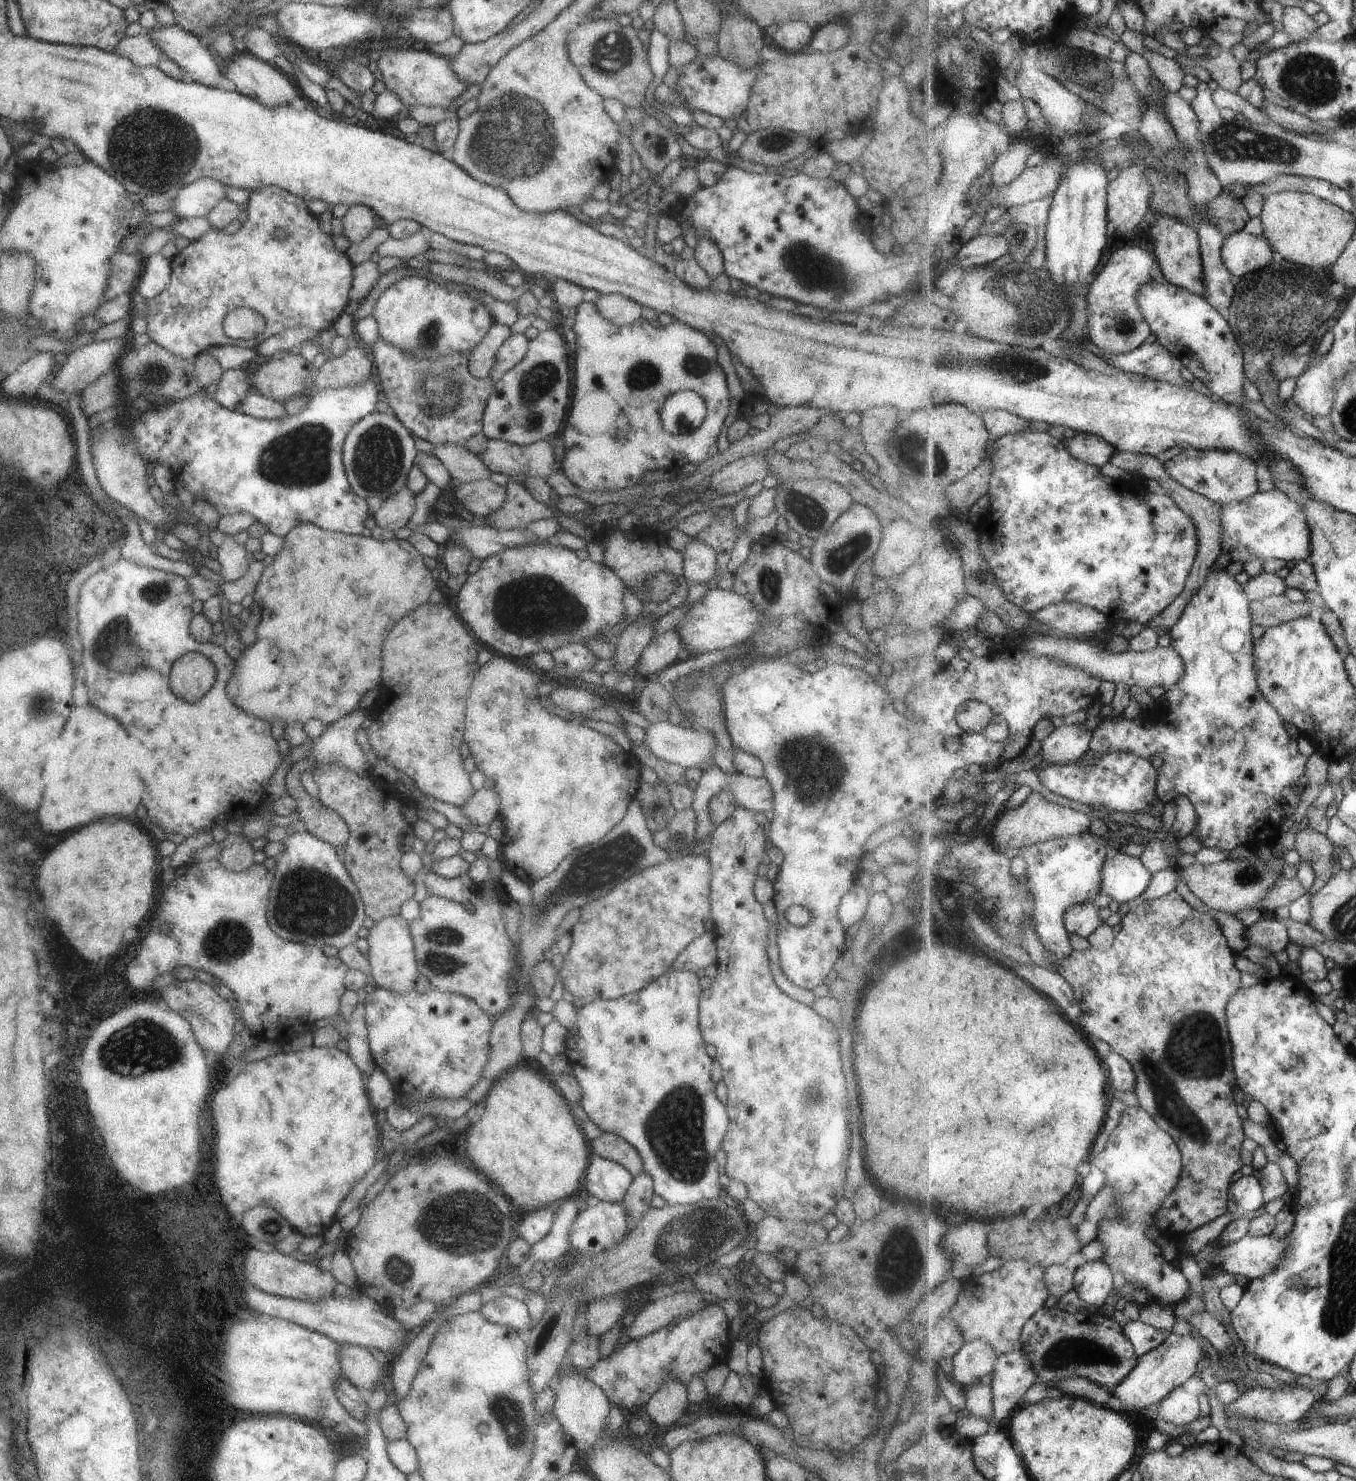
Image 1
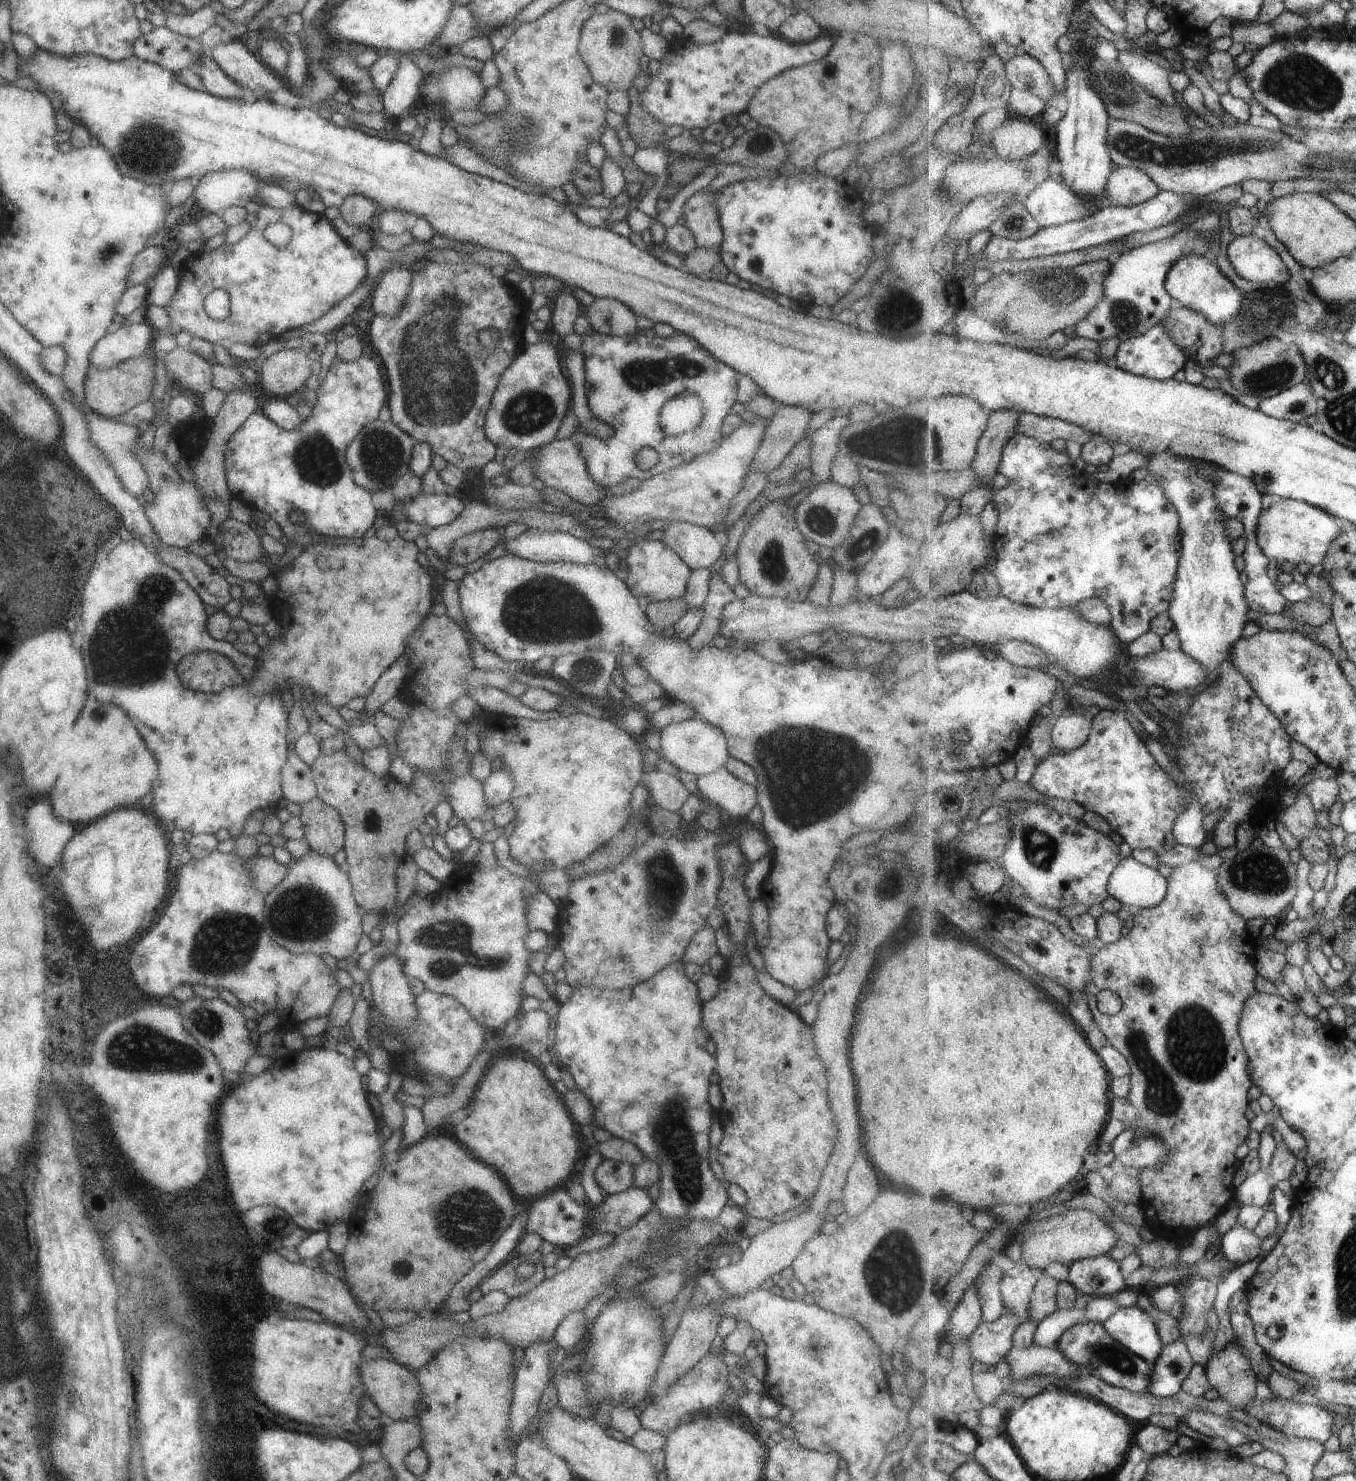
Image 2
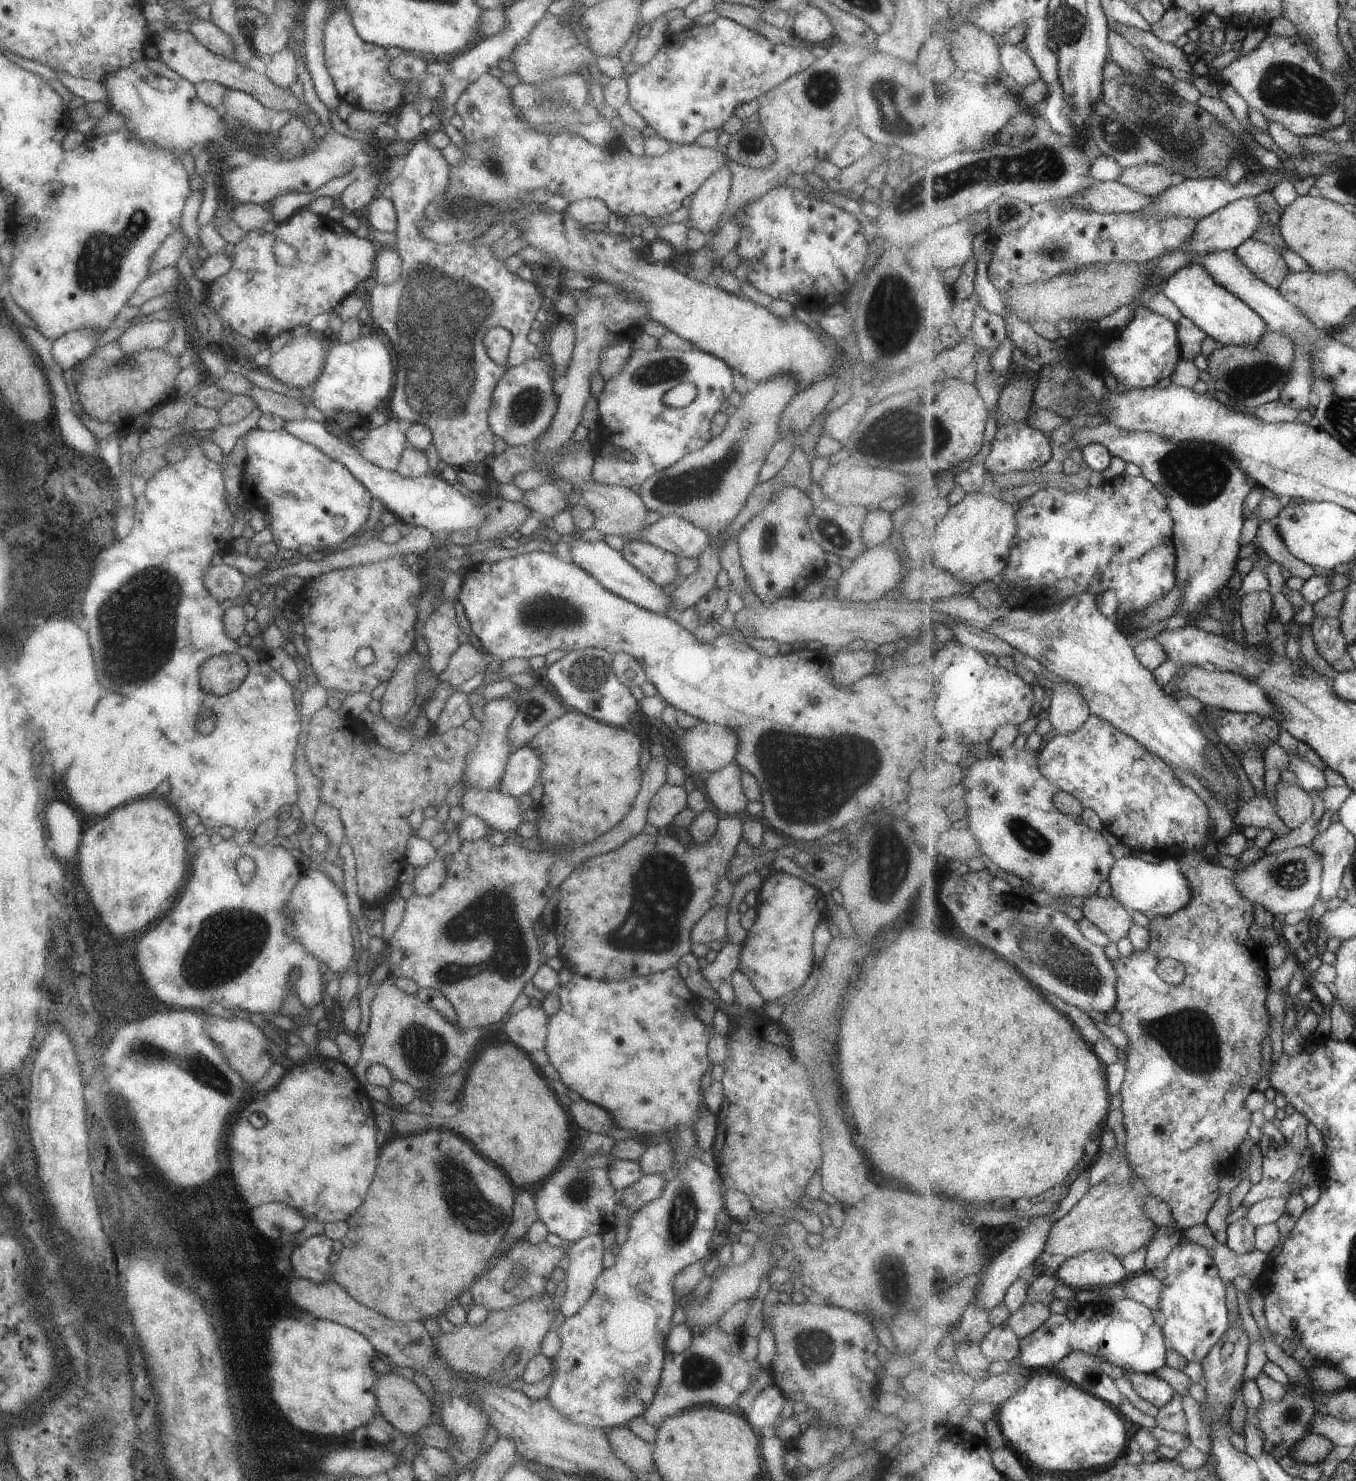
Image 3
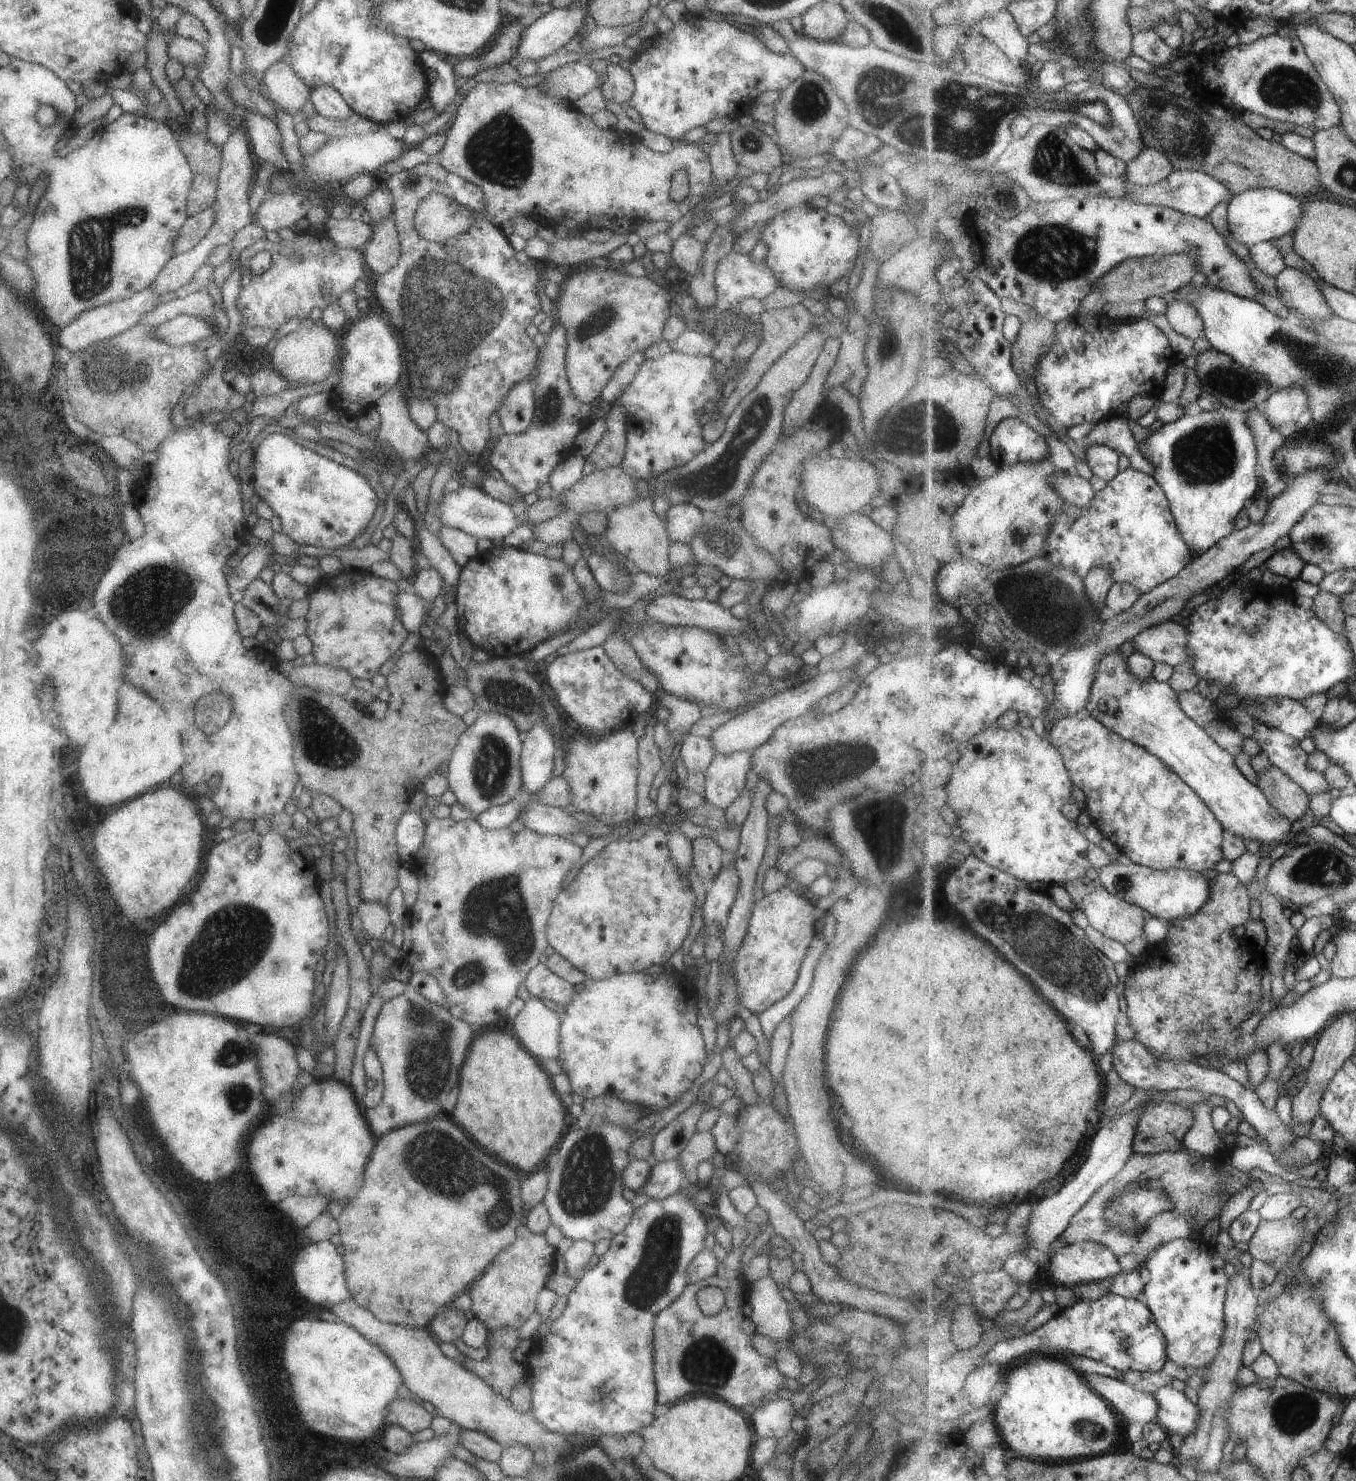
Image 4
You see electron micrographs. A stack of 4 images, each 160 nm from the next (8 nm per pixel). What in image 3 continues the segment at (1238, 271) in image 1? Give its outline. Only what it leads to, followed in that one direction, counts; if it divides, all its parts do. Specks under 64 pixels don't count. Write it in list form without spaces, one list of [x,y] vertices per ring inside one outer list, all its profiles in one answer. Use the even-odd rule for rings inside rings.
[[[1249,239],[1243,242],[1235,252],[1245,262],[1245,266],[1256,275],[1256,278],[1261,278],[1273,288],[1279,289],[1289,276],[1289,268],[1281,252],[1265,242]]]

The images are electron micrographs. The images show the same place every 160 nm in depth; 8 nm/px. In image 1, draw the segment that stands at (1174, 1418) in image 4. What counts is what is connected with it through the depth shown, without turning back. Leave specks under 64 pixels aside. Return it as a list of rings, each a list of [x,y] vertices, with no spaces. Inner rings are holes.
[[[1057,1306],[1041,1308],[1025,1324],[1022,1344],[1023,1352],[1038,1374],[1038,1383],[1052,1385],[1069,1376],[1081,1376],[1112,1389],[1139,1364],[1139,1356],[1123,1326],[1099,1312],[1071,1314]]]

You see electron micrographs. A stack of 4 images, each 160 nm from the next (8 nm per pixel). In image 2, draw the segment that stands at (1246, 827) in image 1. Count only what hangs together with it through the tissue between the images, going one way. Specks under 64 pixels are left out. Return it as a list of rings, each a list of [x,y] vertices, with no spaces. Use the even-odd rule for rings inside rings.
[[[1171,450],[1165,452],[1149,452],[1149,462],[1145,462],[1145,469],[1150,473],[1150,480],[1163,490],[1163,494],[1179,512],[1181,516],[1181,550],[1179,550],[1179,567],[1177,570],[1177,583],[1173,592],[1173,601],[1168,614],[1173,620],[1175,631],[1180,640],[1180,650],[1197,660],[1205,670],[1214,677],[1214,683],[1190,699],[1190,707],[1186,717],[1178,725],[1182,739],[1175,750],[1178,755],[1177,766],[1183,774],[1185,781],[1193,788],[1197,800],[1205,815],[1223,810],[1225,814],[1214,825],[1213,842],[1225,855],[1234,852],[1235,844],[1240,836],[1237,828],[1251,818],[1267,818],[1267,814],[1257,814],[1259,808],[1268,806],[1279,815],[1283,806],[1280,798],[1271,798],[1266,801],[1263,796],[1255,796],[1265,790],[1283,790],[1288,788],[1283,778],[1285,766],[1293,760],[1291,750],[1291,736],[1285,730],[1275,714],[1261,701],[1257,692],[1249,684],[1249,680],[1235,668],[1231,662],[1233,646],[1243,638],[1243,630],[1250,617],[1250,608],[1245,598],[1245,588],[1241,582],[1241,574],[1235,564],[1235,554],[1231,548],[1231,538],[1227,536],[1225,522],[1227,516],[1215,498],[1215,484],[1201,474],[1201,461],[1197,458],[1178,456]]]

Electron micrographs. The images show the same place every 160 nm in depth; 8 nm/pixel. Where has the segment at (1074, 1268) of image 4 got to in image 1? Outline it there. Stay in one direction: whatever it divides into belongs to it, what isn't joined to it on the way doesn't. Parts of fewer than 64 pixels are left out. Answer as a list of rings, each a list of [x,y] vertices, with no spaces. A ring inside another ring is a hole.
[[[1103,1259],[1091,1260],[1076,1269],[1074,1290],[1086,1305],[1103,1306],[1113,1291],[1113,1272]]]

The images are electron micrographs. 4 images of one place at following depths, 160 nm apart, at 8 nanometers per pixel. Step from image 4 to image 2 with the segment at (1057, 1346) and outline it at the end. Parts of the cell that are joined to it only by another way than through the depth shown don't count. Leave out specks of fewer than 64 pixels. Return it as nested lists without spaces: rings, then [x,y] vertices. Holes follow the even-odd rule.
[[[1141,1306],[1120,1307],[1103,1323],[1113,1340],[1151,1364],[1161,1358],[1164,1344],[1157,1322]]]

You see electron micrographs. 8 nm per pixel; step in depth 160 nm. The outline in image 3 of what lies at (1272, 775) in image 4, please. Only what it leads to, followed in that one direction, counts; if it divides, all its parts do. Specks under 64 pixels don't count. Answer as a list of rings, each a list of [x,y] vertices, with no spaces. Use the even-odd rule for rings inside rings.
[[[1281,781],[1276,797],[1278,816],[1289,829],[1301,828],[1315,810],[1313,796],[1300,786]]]

